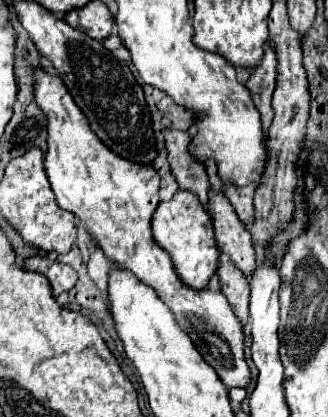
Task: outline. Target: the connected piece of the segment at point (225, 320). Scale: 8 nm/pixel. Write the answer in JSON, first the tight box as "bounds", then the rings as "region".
{"bounds":[34,68,250,388],"region":[[[34,68],[34,102],[48,118],[46,174],[56,194],[56,202],[86,222],[88,232],[98,240],[104,254],[130,270],[140,282],[152,286],[158,298],[172,310],[178,326],[192,338],[202,358],[218,372],[226,388],[246,388],[250,370],[244,360],[244,334],[222,292],[192,290],[184,286],[172,266],[170,256],[154,242],[150,218],[160,202],[160,176],[152,166],[120,158],[88,126],[86,116],[76,106],[64,82],[46,68]]]}

